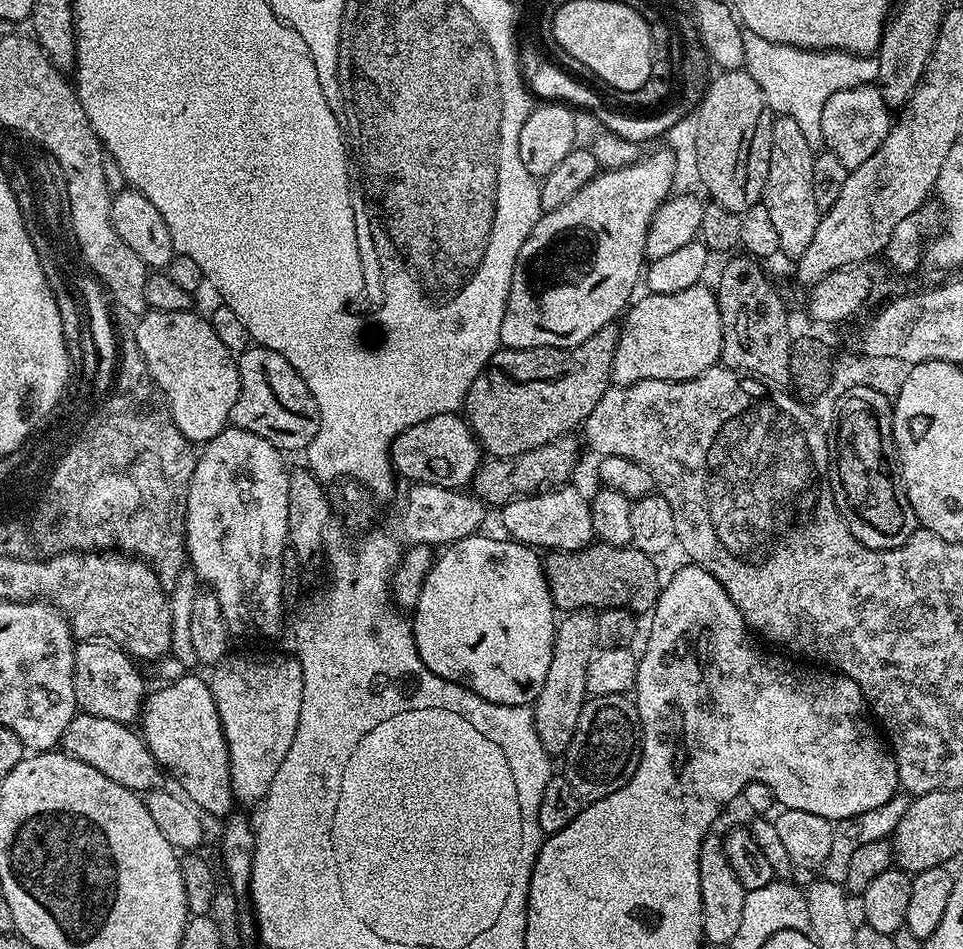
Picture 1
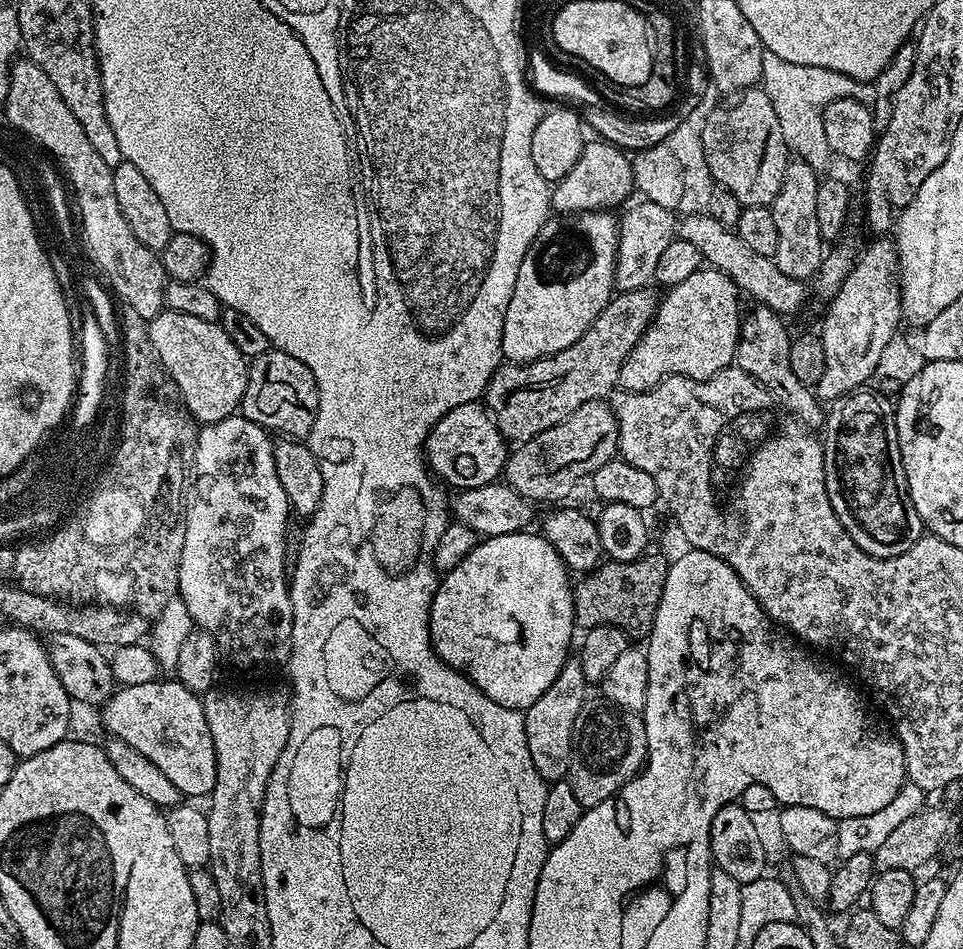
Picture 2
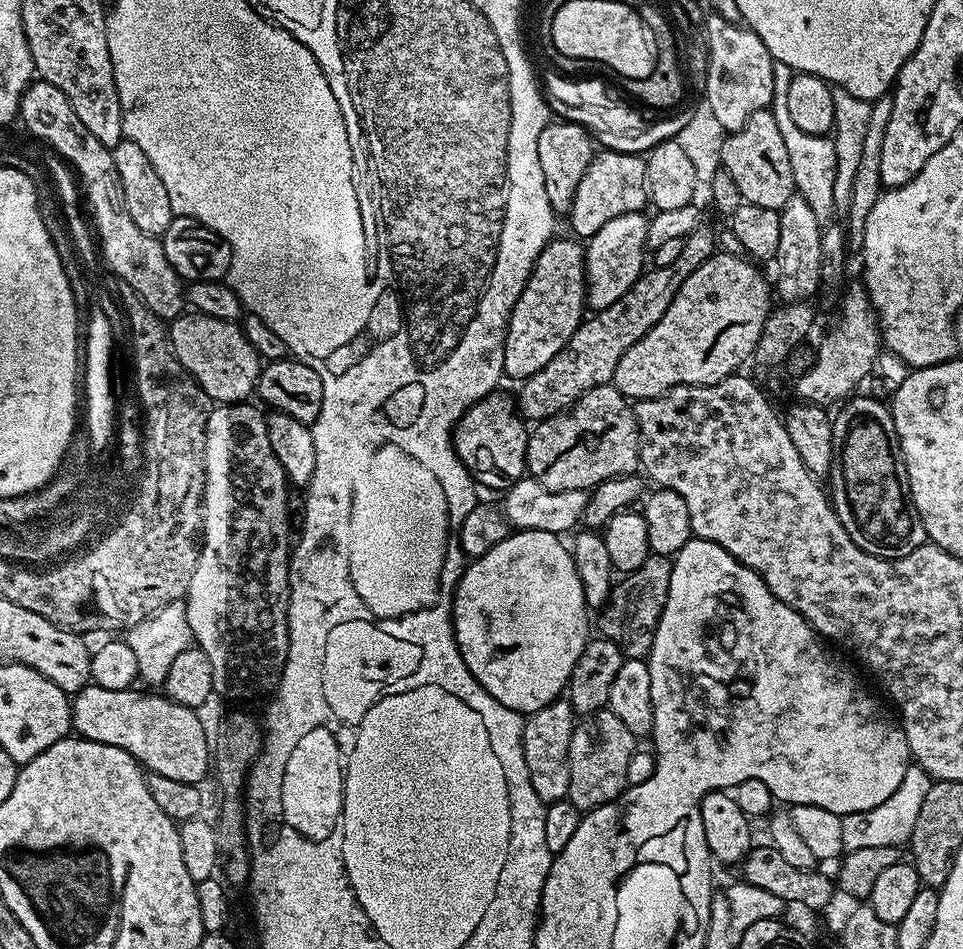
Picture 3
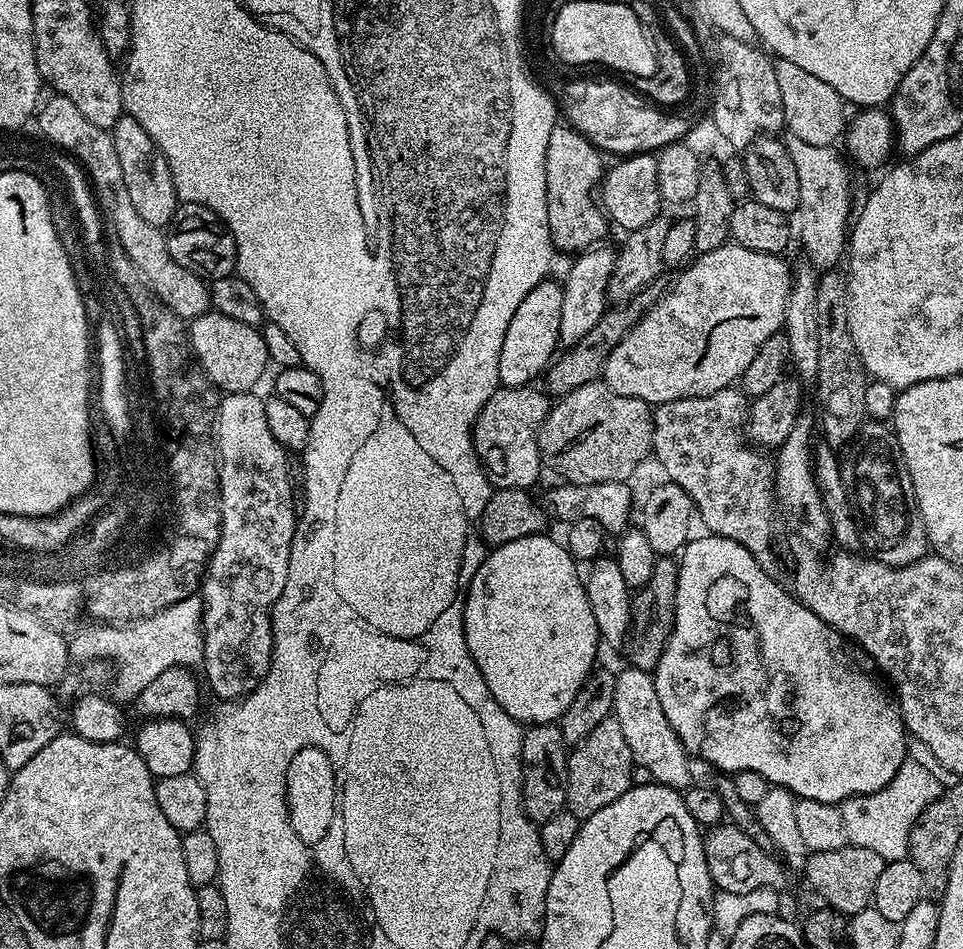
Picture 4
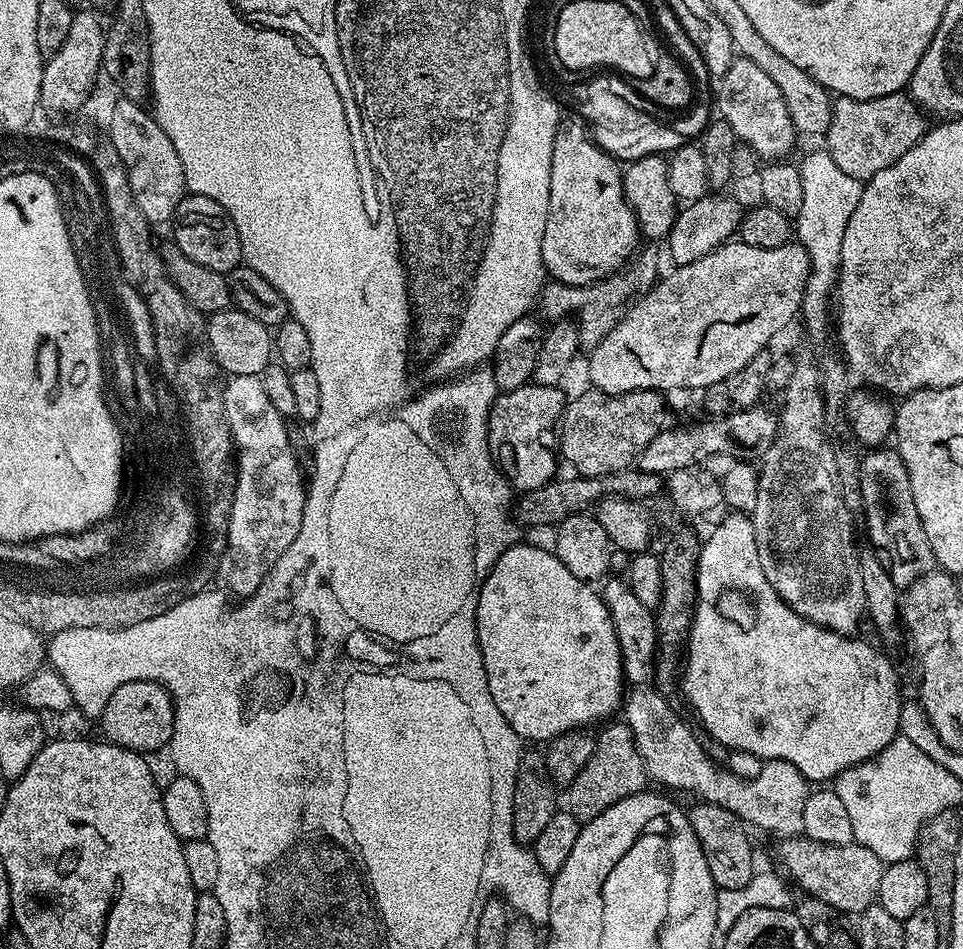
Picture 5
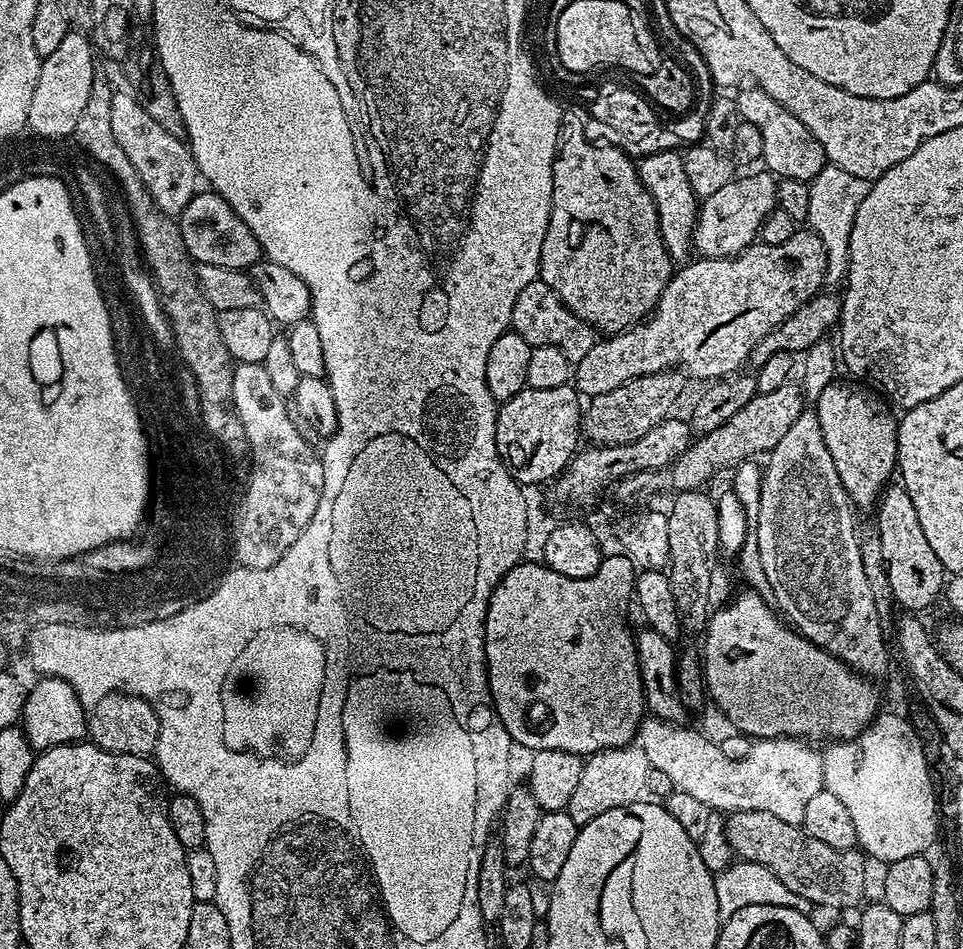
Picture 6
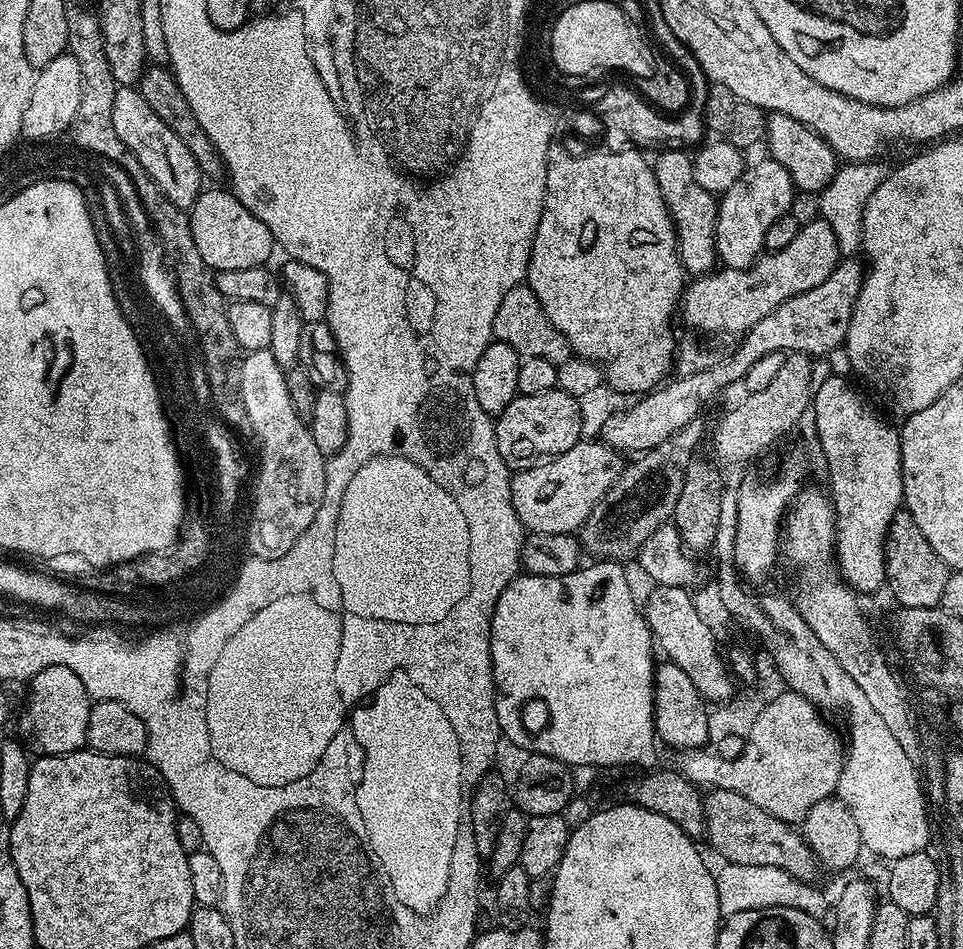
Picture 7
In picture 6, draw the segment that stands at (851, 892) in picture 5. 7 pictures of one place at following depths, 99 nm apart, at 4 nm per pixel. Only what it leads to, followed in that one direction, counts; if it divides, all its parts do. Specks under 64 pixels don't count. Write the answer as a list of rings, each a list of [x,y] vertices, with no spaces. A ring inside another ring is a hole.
[[[762,810],[731,813],[726,820],[726,834],[733,853],[740,860],[749,860],[766,866],[766,870],[774,870],[783,884],[794,890],[794,894],[806,898],[809,905],[852,908],[865,899],[868,868],[864,865],[863,854],[856,848],[834,850],[834,846],[826,846],[826,842],[810,838],[801,825],[782,822],[782,818],[774,818],[774,814]]]

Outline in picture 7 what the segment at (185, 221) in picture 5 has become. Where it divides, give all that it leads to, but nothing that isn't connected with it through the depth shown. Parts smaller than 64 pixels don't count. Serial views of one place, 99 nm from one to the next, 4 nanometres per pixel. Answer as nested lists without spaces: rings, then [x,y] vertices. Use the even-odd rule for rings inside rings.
[[[212,186],[201,191],[200,197],[193,202],[188,221],[194,234],[194,246],[202,254],[202,262],[213,273],[226,270],[250,270],[250,266],[267,265],[272,256],[274,241],[266,222],[258,222],[240,199],[230,190],[224,192],[220,186]]]

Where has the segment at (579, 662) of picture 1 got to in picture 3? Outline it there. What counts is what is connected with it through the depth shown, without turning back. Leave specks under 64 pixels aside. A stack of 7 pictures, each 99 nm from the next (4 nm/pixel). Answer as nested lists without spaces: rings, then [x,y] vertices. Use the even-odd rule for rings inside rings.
[[[561,698],[542,706],[524,721],[522,750],[526,758],[526,770],[530,770],[530,786],[545,805],[563,800],[570,790],[570,738],[576,729],[578,717],[567,699]]]

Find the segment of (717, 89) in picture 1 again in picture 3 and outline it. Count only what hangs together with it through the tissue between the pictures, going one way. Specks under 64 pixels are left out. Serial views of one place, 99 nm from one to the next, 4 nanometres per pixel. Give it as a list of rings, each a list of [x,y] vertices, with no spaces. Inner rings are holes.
[[[768,108],[750,114],[746,126],[737,132],[727,133],[721,142],[720,152],[720,167],[730,174],[730,178],[734,178],[734,186],[738,186],[745,204],[779,210],[790,202],[792,196],[797,195],[786,142],[782,138],[782,130],[778,130],[774,114]]]

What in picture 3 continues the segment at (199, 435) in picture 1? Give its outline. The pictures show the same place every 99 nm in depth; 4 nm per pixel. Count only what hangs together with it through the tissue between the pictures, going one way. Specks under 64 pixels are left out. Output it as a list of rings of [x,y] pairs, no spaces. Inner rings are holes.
[[[199,314],[188,315],[177,316],[168,328],[168,342],[172,345],[177,362],[216,404],[239,404],[247,401],[255,393],[262,361],[246,338],[243,327],[231,320],[219,320]]]

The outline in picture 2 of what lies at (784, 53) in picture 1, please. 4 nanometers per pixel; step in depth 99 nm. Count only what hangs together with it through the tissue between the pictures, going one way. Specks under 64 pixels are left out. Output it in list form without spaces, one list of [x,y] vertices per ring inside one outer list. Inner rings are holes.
[[[765,55],[762,62],[760,84],[778,114],[778,126],[782,126],[782,138],[786,138],[791,155],[805,160],[812,169],[822,170],[830,161],[832,151],[826,142],[826,130],[822,130],[821,114],[824,107],[835,100],[857,100],[871,106],[875,100],[874,83],[855,80],[834,70],[822,70],[822,66],[798,66],[798,62],[786,62],[786,58]]]

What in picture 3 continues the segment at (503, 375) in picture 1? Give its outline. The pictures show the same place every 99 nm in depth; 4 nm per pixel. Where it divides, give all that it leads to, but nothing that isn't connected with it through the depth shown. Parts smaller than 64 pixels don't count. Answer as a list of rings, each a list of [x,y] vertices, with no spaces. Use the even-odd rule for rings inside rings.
[[[707,222],[701,223],[683,241],[682,254],[677,260],[670,262],[670,266],[649,267],[638,282],[634,282],[634,286],[630,286],[630,290],[618,298],[618,302],[581,320],[570,342],[566,342],[566,346],[562,346],[562,350],[558,350],[558,354],[554,354],[554,358],[550,358],[550,362],[538,370],[538,374],[529,376],[519,385],[518,408],[525,421],[539,422],[556,416],[566,411],[579,396],[586,394],[586,390],[612,383],[612,375],[614,370],[618,370],[618,362],[622,362],[622,354],[626,354],[626,350],[630,350],[630,346],[642,339],[658,322],[658,318],[670,310],[670,302],[674,302],[674,294],[682,290],[682,282],[686,282],[686,278],[690,278],[690,274],[694,274],[702,262],[718,251],[717,237],[714,232],[712,236],[712,228]]]

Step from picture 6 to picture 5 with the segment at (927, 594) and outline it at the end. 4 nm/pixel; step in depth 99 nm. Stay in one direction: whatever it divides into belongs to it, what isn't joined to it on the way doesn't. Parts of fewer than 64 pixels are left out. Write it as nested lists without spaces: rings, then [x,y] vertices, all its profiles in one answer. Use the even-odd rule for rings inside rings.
[[[876,446],[865,451],[860,462],[860,474],[864,519],[866,527],[868,526],[872,534],[871,547],[879,553],[880,560],[896,587],[906,590],[913,582],[921,580],[927,572],[937,567],[934,550],[930,550],[930,542],[926,538],[926,530],[922,530],[922,518],[918,518],[918,506],[914,506],[914,490],[910,490],[910,474],[906,474],[906,466],[899,451],[892,449],[891,452],[888,446]]]

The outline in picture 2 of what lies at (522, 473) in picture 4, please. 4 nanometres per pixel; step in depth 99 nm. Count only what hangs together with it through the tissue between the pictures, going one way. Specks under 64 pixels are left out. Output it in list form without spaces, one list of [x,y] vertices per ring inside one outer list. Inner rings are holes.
[[[470,401],[465,405],[455,406],[432,427],[424,443],[423,453],[427,467],[449,489],[463,490],[497,483],[503,477],[510,455],[510,444],[504,439],[487,407],[483,403]]]

